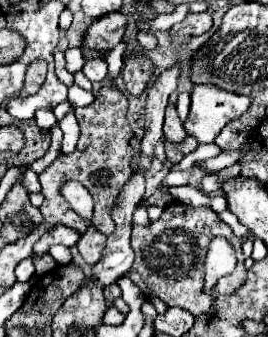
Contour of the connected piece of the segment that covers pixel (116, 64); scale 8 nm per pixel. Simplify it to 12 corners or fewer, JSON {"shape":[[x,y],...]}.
{"shape":[[121,41],[107,53],[108,73],[115,80],[128,45]]}

